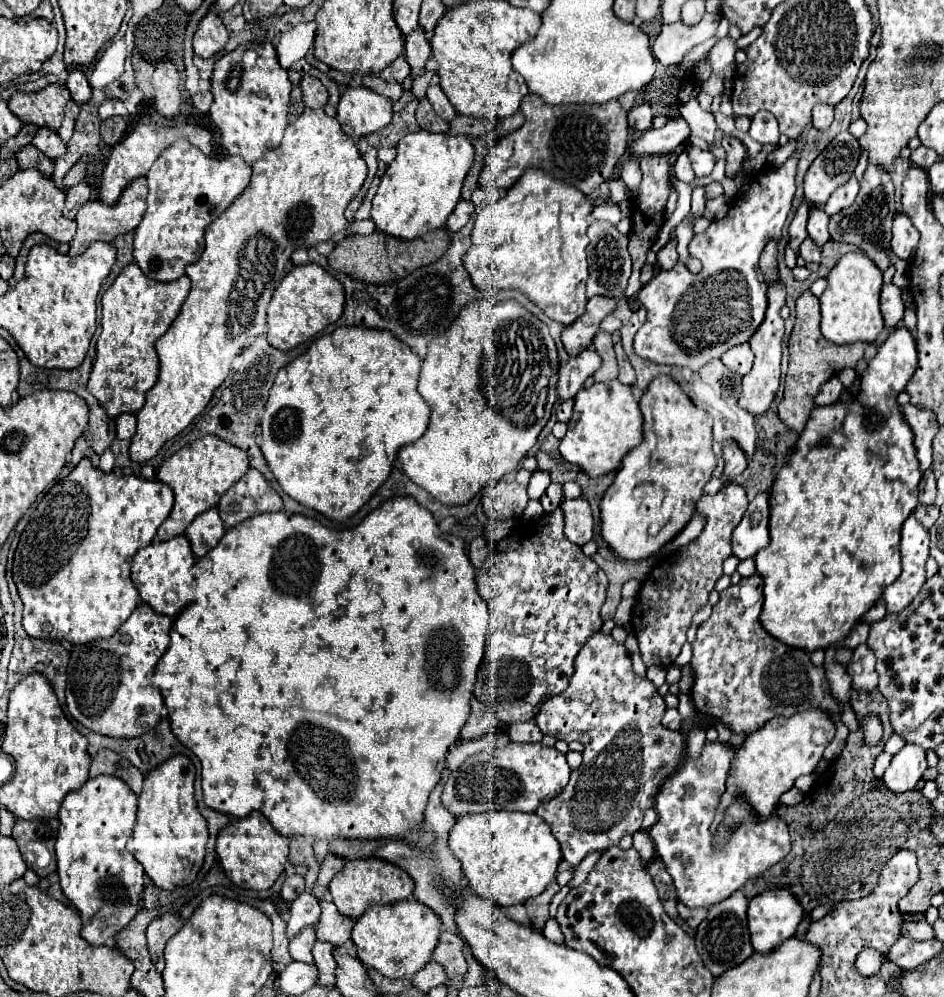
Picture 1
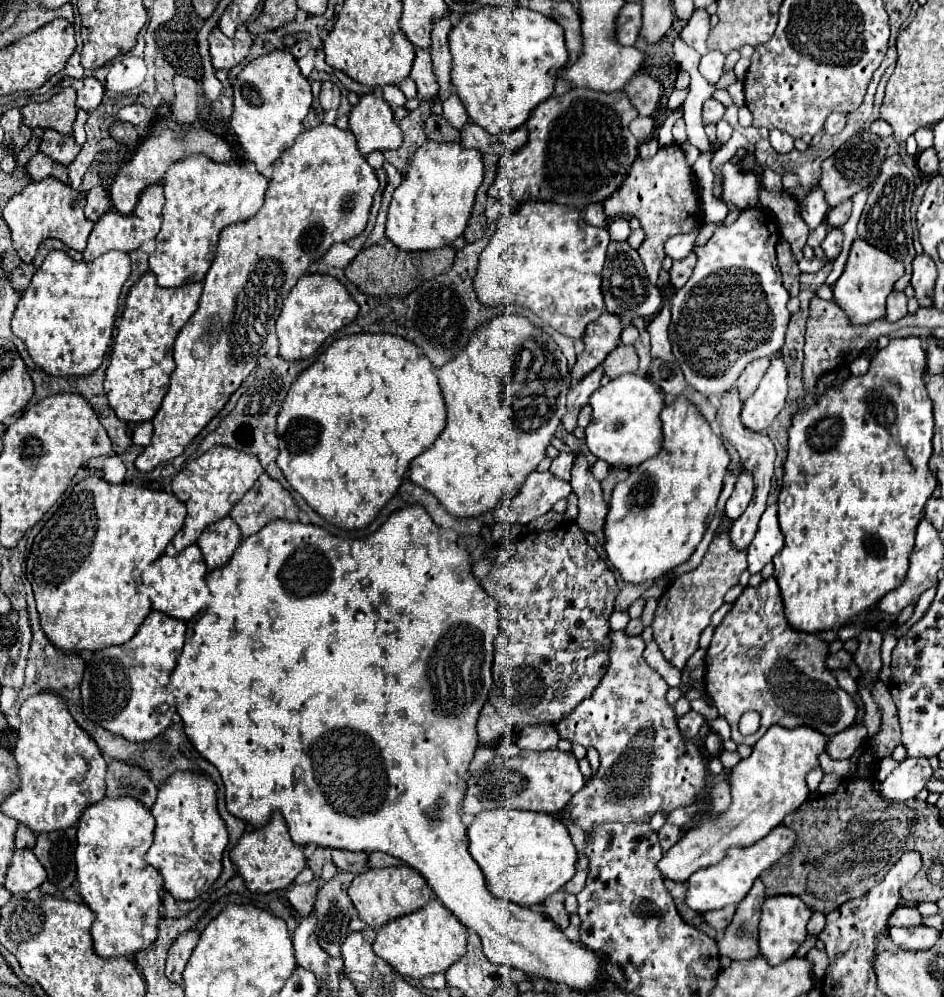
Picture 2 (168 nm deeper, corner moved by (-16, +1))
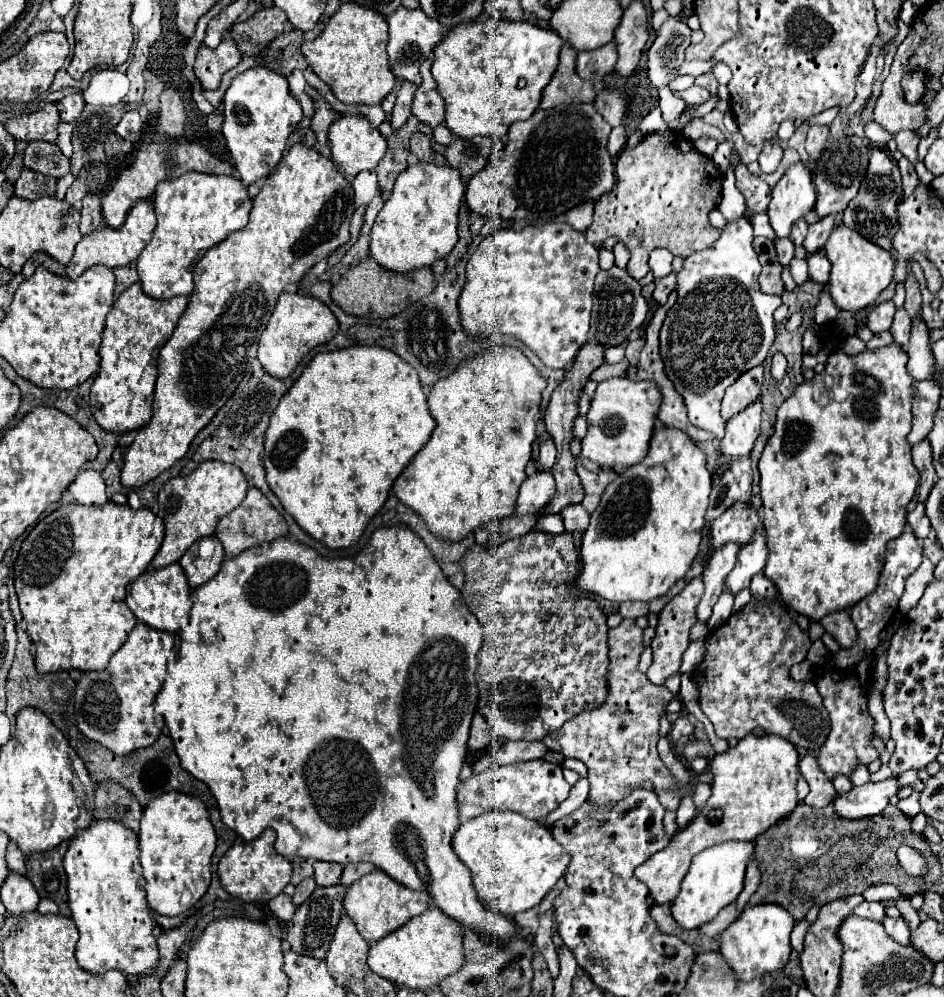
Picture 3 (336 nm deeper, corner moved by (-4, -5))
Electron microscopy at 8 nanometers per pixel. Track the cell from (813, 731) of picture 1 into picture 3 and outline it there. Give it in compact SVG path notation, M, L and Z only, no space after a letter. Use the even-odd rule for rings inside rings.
M748 734L728 752L714 756L710 770L714 772L714 782L712 796L708 798L706 806L670 840L668 848L656 852L634 872L636 878L648 886L654 902L672 902L676 898L680 882L698 852L726 840L756 840L764 830L790 814L798 804L798 752L794 744L788 744L788 740L780 736Z

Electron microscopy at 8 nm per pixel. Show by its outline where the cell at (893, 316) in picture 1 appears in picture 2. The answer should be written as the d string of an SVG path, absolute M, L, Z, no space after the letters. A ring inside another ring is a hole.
M892 292L890 296L888 296L888 304L886 304L886 320L888 322L896 322L896 320L900 320L900 318L904 318L906 314L908 314L908 310L906 310L906 302L908 302L908 298L904 296L904 292Z

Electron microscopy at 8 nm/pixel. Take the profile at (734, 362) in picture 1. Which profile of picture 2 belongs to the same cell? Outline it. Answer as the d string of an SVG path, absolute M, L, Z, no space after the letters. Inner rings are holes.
M760 358L760 360L752 362L742 372L742 376L738 378L738 396L740 396L740 402L746 402L754 394L760 378L766 374L768 366L770 366L770 358Z

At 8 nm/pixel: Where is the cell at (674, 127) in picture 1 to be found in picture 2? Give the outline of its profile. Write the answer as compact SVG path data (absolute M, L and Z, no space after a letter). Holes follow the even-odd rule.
M708 98L704 102L704 122L718 122L724 116L726 108L722 106L722 102L718 102L716 98Z

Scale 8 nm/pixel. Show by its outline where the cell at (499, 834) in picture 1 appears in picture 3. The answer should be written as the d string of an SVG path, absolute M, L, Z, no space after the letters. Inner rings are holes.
M490 810L460 824L452 846L458 858L472 872L472 882L480 902L488 904L502 916L514 916L538 906L562 878L570 860L540 822L528 820L510 810Z

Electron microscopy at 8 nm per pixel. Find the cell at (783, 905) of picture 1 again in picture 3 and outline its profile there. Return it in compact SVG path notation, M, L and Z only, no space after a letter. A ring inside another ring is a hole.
M760 904L748 906L722 934L720 952L724 960L736 970L740 980L752 980L766 972L782 970L790 956L790 932L794 928L794 920L780 904Z

